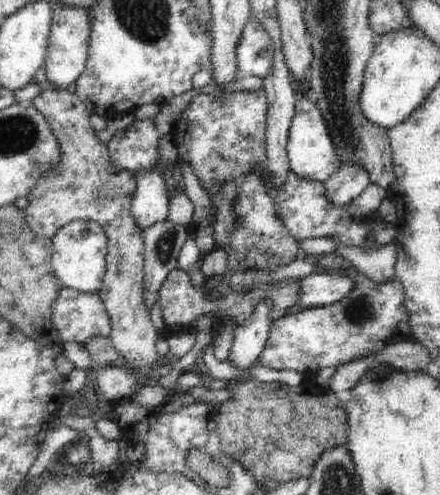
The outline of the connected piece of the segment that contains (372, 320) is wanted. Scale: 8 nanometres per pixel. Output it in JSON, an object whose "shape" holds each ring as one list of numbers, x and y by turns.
{"shape":[[335,251,319,258,317,264,317,269,321,271,348,274,356,284,354,289,333,304,309,307,274,320,258,360,260,366,273,370,295,370,306,375,311,370,315,372,342,365,357,356,380,351,394,342,415,340,405,306,404,288,399,281,393,278,375,285,373,279]]}

